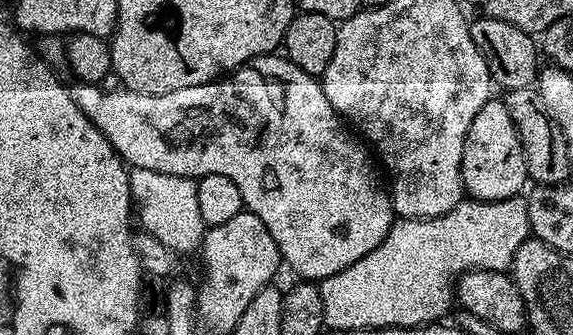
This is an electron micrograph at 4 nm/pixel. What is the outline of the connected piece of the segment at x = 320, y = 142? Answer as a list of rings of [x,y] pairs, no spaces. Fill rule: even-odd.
[[[282,55],[255,56],[246,66],[236,68],[234,72],[220,79],[210,80],[201,86],[185,86],[185,90],[173,90],[169,94],[137,94],[126,90],[106,92],[99,84],[86,82],[72,83],[70,90],[73,102],[77,102],[77,106],[81,106],[81,112],[85,114],[85,118],[89,118],[89,122],[93,122],[93,126],[97,126],[97,130],[101,130],[101,134],[105,134],[105,138],[109,138],[115,153],[123,159],[124,164],[131,168],[157,170],[161,174],[192,178],[208,176],[209,174],[225,174],[229,178],[233,178],[233,182],[237,182],[237,186],[241,190],[241,198],[246,211],[257,214],[257,218],[261,218],[261,222],[265,222],[269,234],[273,234],[273,242],[277,242],[282,263],[286,267],[288,264],[299,275],[296,277],[302,278],[304,281],[318,282],[333,274],[341,274],[341,270],[345,270],[345,266],[353,266],[353,262],[365,258],[365,254],[369,254],[369,250],[377,250],[377,246],[381,246],[381,242],[389,234],[392,224],[397,219],[395,210],[391,207],[391,193],[385,187],[384,181],[383,184],[379,181],[380,169],[377,167],[377,160],[372,149],[365,146],[364,141],[358,135],[355,137],[347,133],[348,125],[335,111],[329,98],[325,98],[322,83],[316,77],[305,74],[305,70],[301,70],[292,60],[286,59]]]

